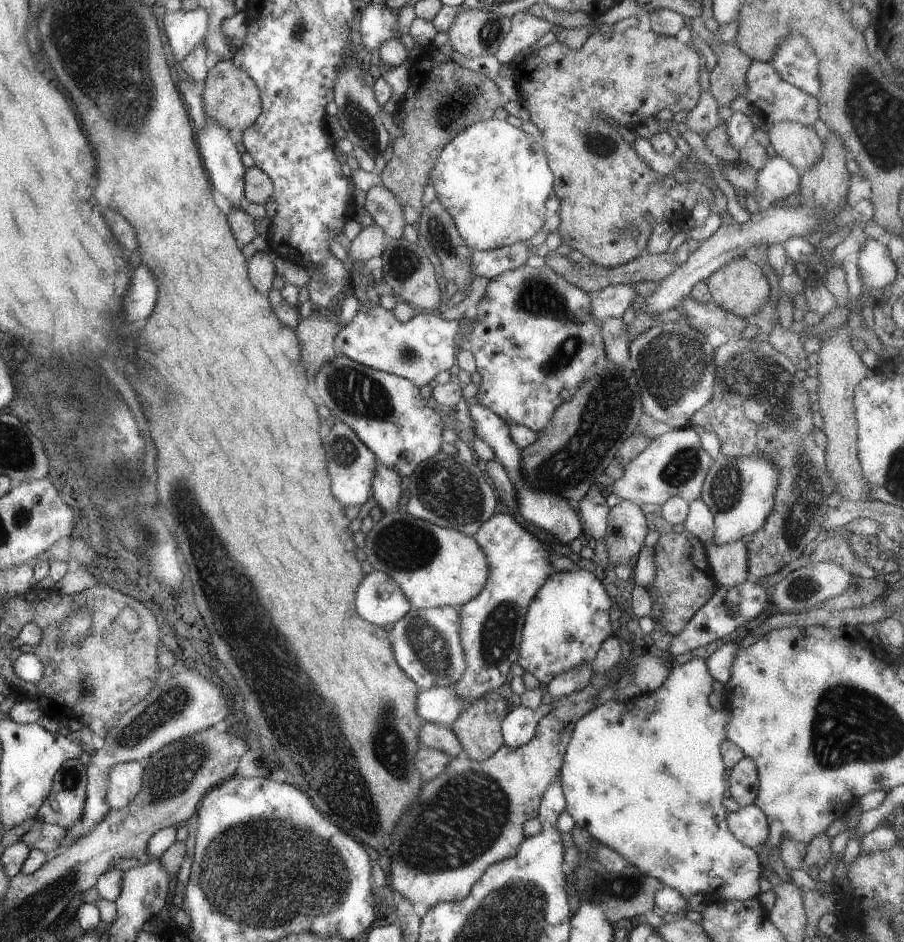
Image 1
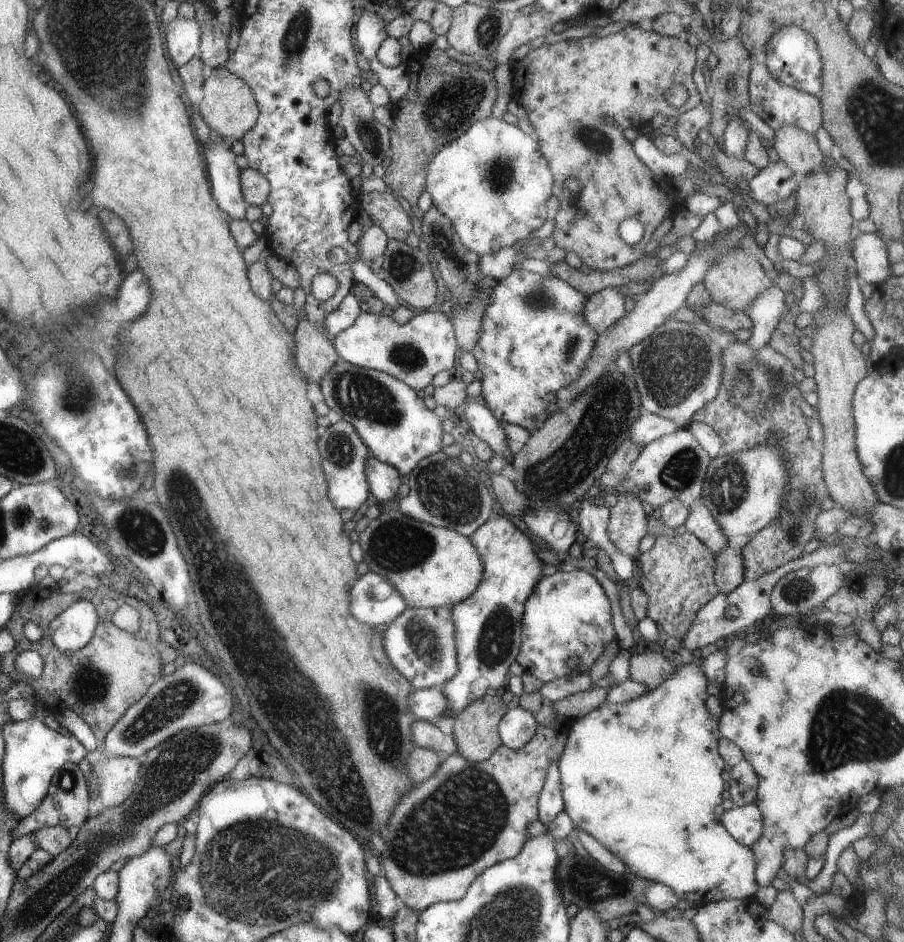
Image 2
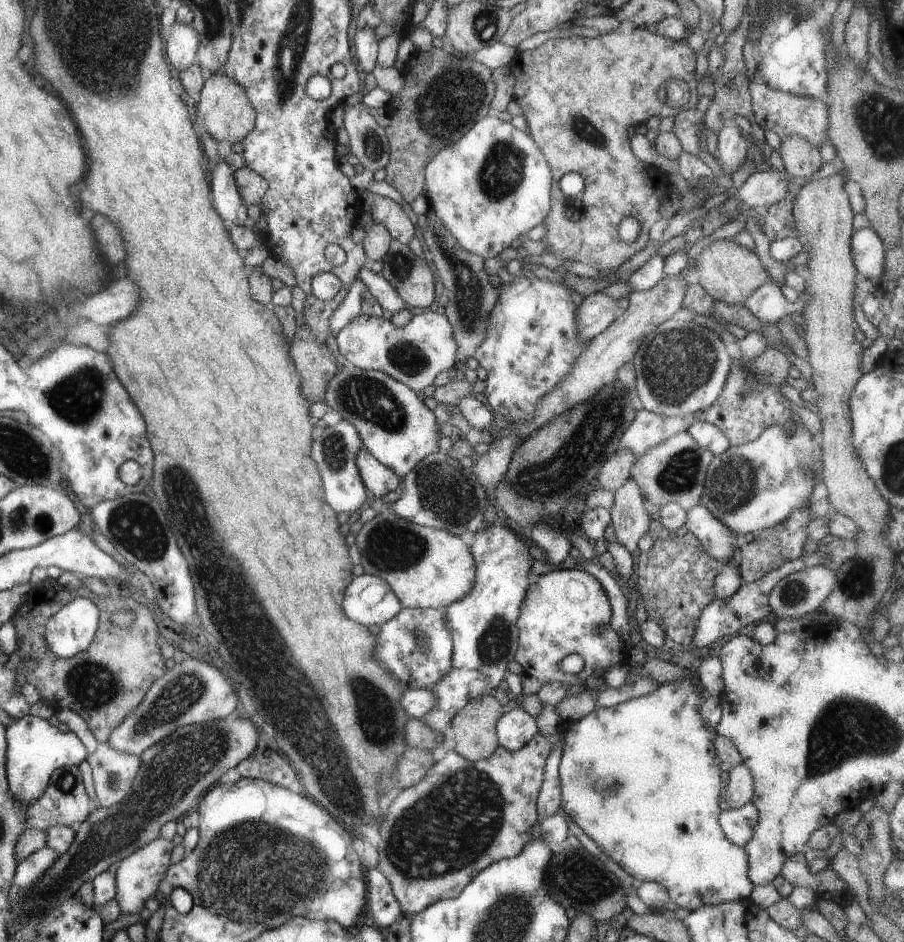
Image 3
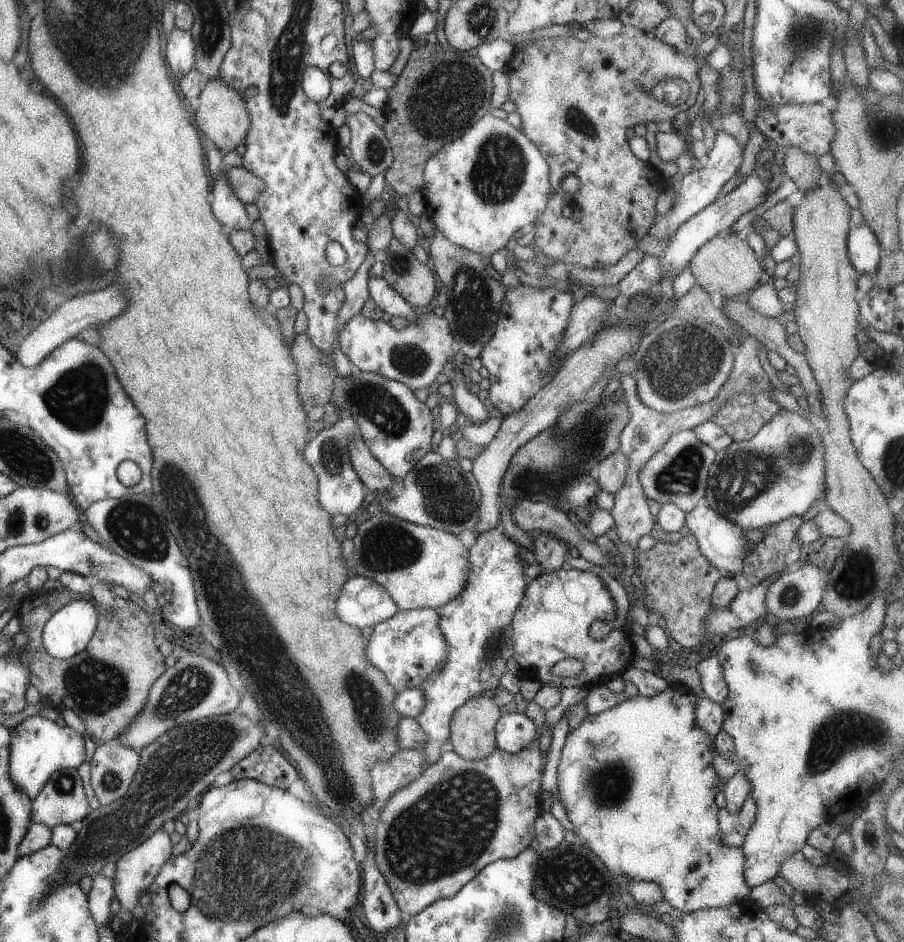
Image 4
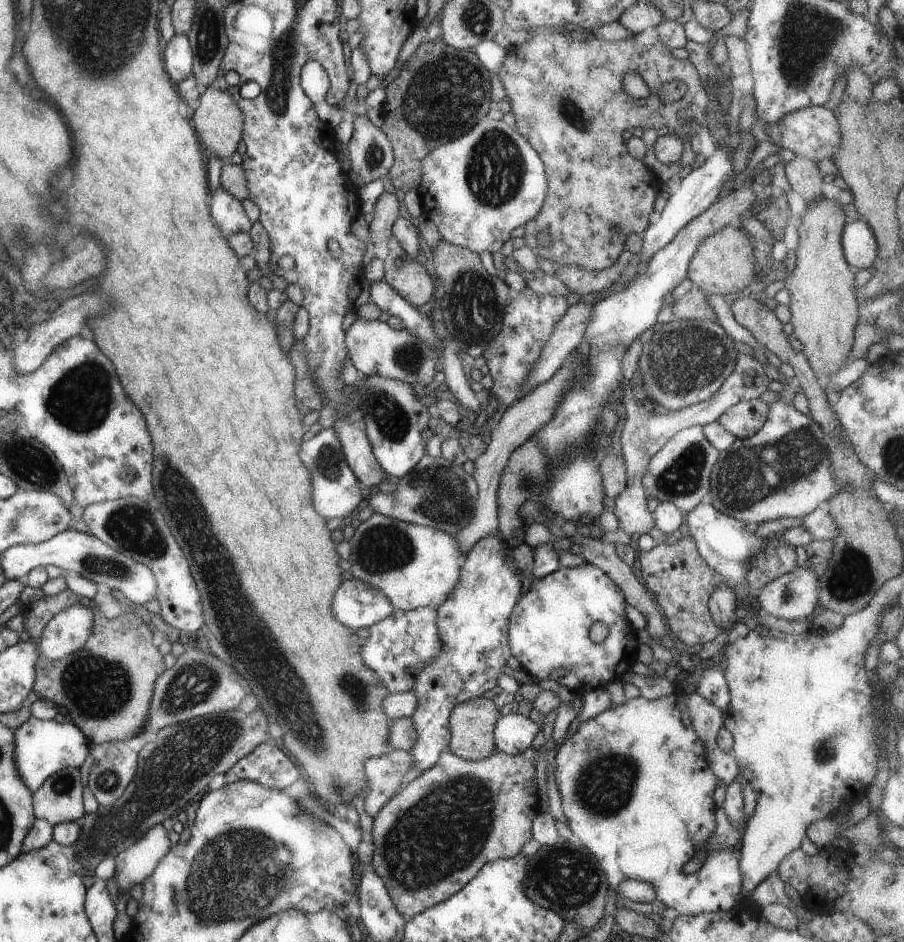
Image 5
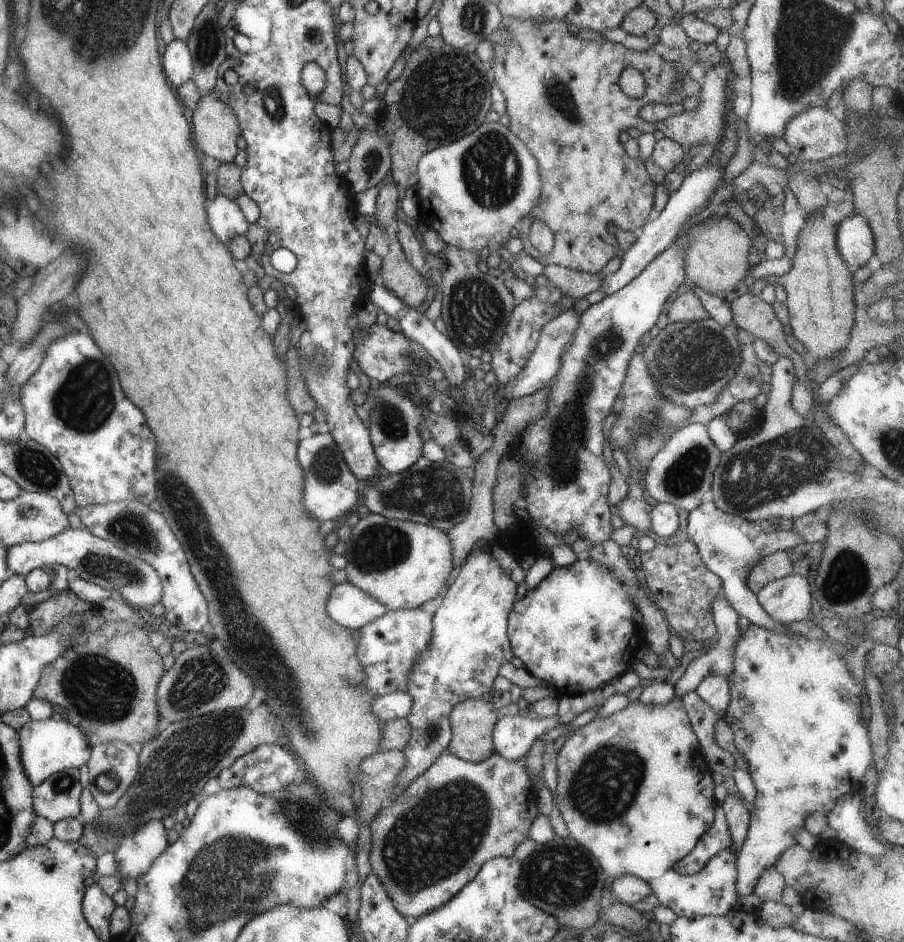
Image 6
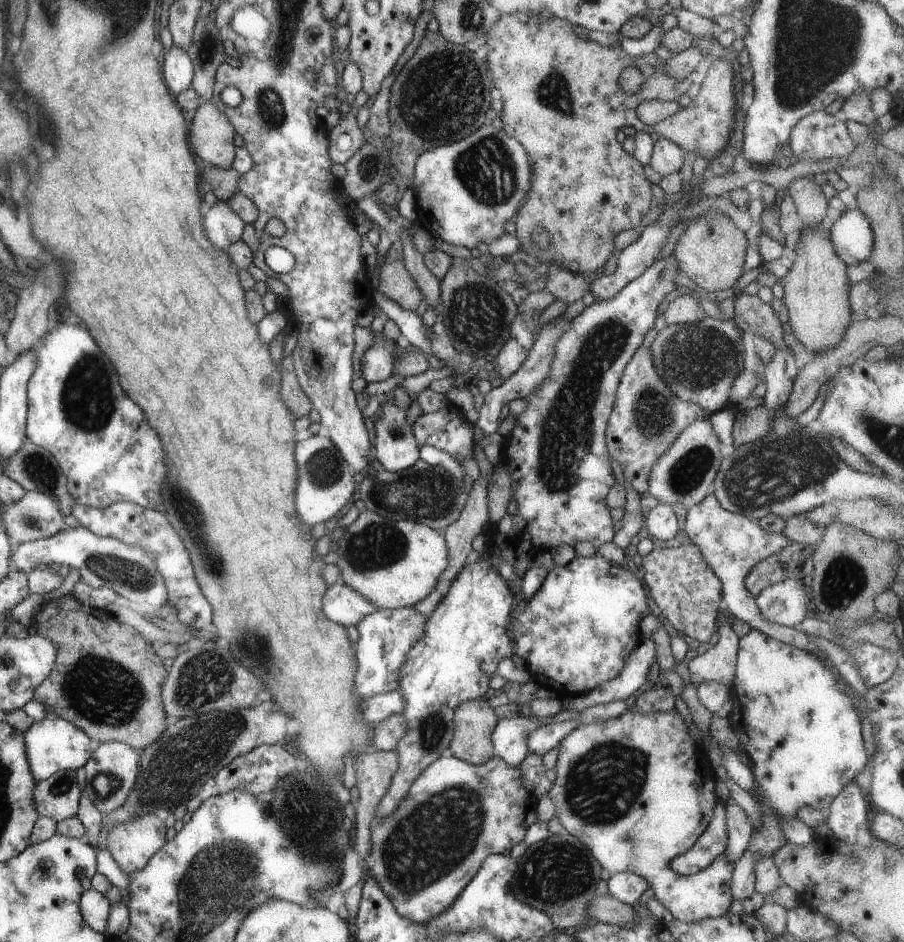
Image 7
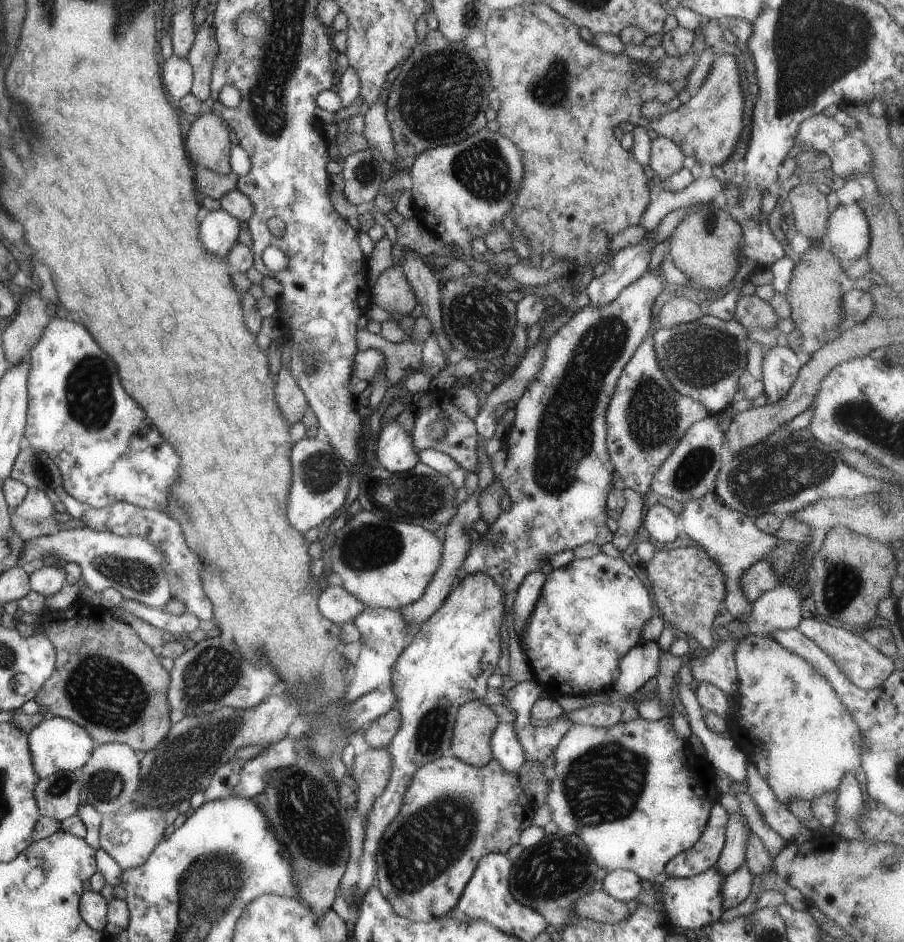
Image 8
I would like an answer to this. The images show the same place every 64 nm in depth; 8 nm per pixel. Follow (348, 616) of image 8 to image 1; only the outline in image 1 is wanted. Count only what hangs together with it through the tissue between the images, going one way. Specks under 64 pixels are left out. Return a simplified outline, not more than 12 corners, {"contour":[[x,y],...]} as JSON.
{"contour":[[372,571],[357,586],[361,620],[381,627],[412,606],[391,578]]}

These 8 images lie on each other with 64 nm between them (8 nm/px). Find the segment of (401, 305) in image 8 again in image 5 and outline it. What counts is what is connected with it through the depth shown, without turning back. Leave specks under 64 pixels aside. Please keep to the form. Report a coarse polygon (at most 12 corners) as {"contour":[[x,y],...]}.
{"contour":[[391,234],[383,260],[384,280],[419,308],[433,284],[424,267]]}

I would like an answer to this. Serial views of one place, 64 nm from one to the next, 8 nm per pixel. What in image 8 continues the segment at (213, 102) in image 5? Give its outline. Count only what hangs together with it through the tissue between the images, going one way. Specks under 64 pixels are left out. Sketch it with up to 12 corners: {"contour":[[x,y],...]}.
{"contour":[[213,109],[183,142],[194,167],[230,172],[228,126]]}

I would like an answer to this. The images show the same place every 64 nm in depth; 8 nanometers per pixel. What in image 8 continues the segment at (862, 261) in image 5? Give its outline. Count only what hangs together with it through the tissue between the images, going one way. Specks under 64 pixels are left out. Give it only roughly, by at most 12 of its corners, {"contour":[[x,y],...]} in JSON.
{"contour":[[861,205],[827,216],[830,254],[844,265],[867,253]]}

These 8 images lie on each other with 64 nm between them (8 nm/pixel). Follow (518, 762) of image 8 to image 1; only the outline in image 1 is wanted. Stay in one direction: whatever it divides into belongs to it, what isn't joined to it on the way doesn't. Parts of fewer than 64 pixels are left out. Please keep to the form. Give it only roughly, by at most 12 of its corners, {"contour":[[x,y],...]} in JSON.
{"contour":[[512,707],[500,724],[503,744],[517,748],[535,734],[537,712]]}

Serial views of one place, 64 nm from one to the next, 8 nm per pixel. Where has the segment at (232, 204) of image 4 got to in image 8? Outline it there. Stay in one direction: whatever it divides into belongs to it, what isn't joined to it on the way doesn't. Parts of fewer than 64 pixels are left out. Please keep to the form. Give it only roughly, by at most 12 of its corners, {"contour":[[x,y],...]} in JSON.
{"contour":[[209,211],[198,224],[199,244],[225,259],[237,243],[239,221]]}

